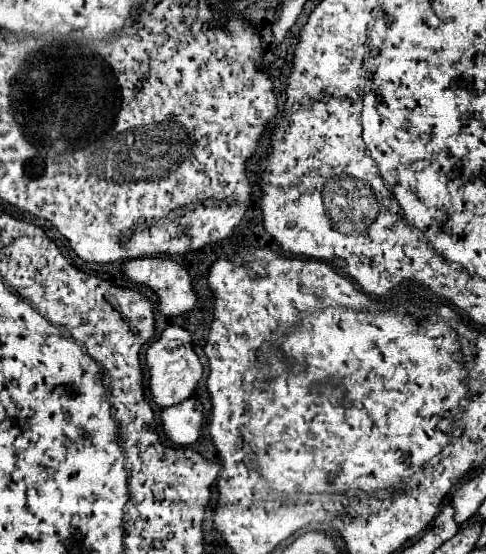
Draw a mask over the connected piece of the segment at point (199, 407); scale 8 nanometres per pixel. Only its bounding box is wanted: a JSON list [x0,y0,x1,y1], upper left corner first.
[161,396,203,446]

